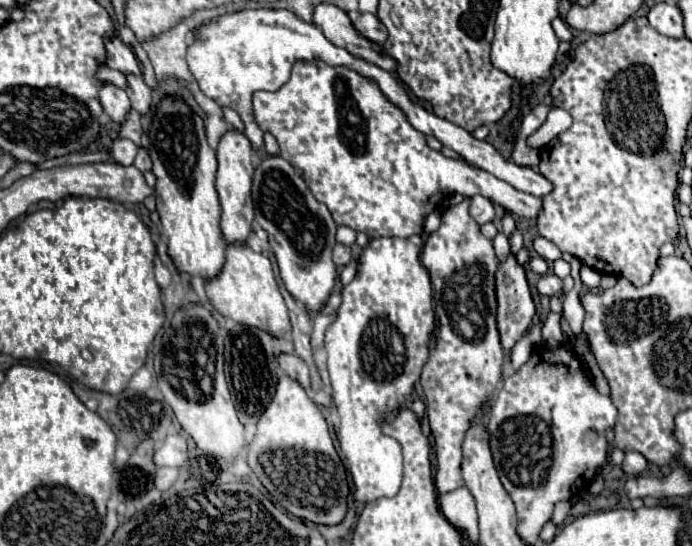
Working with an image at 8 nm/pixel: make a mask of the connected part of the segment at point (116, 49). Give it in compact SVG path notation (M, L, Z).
M112 37L112 39L106 39L106 51L108 51L108 61L106 65L110 69L116 69L124 75L136 75L140 77L142 71L140 71L140 65L138 65L138 59L136 55L132 53L132 49L128 49L120 37Z

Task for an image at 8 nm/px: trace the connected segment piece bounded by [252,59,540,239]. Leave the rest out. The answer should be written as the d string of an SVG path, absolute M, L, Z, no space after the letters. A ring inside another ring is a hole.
M314 59L314 61L296 61L294 67L292 67L292 75L290 75L288 83L284 83L284 85L282 85L278 91L274 91L274 93L256 91L256 93L252 95L252 105L254 105L252 111L254 111L254 119L256 119L258 127L260 127L262 131L272 133L272 135L276 137L276 141L278 141L278 145L280 145L280 155L282 155L292 167L296 167L296 169L302 171L302 177L304 177L306 185L308 185L308 189L312 191L312 195L316 197L316 201L324 203L324 205L330 209L330 213L332 213L336 225L346 225L346 227L350 227L350 229L354 229L354 231L366 233L370 239L372 239L372 237L402 237L402 239L404 239L404 237L410 237L410 235L420 235L420 233L424 231L424 219L438 207L440 197L450 197L450 195L454 195L454 193L460 193L460 195L464 195L464 197L484 195L484 197L488 197L490 201L502 205L504 209L512 211L512 213L518 215L518 217L526 217L526 219L538 217L538 211L540 211L540 199L538 199L538 197L528 195L528 193L520 193L518 189L514 189L514 187L508 185L506 181L500 181L498 177L492 177L488 171L482 171L482 169L476 169L474 165L468 165L464 159L448 159L448 157L444 157L440 151L430 149L430 147L426 145L424 133L416 131L416 129L408 123L406 115L404 115L396 105L392 105L392 103L380 93L378 85L376 85L374 81L370 81L370 79L358 75L356 71L352 71L352 69L348 69L348 67L330 67L330 65L326 65L324 61L318 61L318 59Z

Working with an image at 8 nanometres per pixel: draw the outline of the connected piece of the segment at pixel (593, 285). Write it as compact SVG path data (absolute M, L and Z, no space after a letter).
M582 265L582 267L580 267L580 279L582 279L582 283L584 283L586 287L590 287L590 289L598 289L602 277L600 277L598 271L594 271L594 269Z

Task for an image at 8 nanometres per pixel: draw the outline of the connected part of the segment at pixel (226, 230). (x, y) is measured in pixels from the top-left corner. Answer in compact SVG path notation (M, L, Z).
M230 129L224 133L224 137L218 143L216 149L218 157L218 177L216 177L216 191L220 195L222 205L222 235L228 245L246 245L248 237L252 233L252 221L254 221L254 203L250 195L252 187L252 147L244 133L238 133L236 129Z

